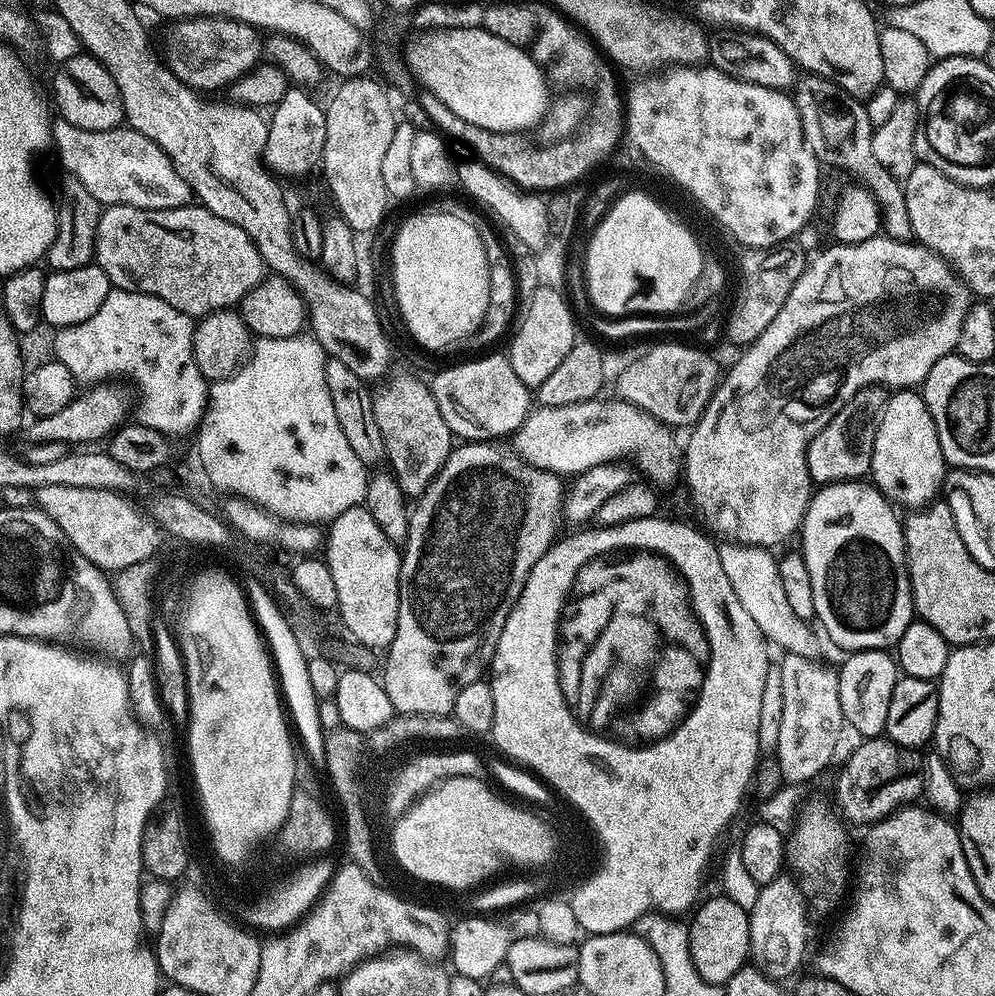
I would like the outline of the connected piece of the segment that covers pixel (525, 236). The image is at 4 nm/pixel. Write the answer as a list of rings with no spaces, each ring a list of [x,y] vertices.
[[[474,158],[468,160],[468,162],[464,163],[461,161],[457,165],[457,183],[459,184],[459,187],[461,189],[464,188],[465,192],[470,197],[490,208],[497,216],[495,216],[495,219],[497,221],[499,221],[498,219],[502,220],[502,226],[505,229],[514,232],[524,244],[528,244],[531,250],[536,250],[544,246],[549,238],[549,220],[547,218],[546,202],[535,193],[519,189],[512,181],[506,179],[499,172],[493,171],[487,164],[483,164]]]

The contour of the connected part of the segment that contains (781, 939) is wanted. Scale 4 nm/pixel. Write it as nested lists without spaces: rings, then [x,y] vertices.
[[[781,874],[774,882],[763,885],[758,894],[758,902],[748,913],[750,922],[751,955],[755,963],[769,976],[792,976],[804,960],[804,951],[808,948],[808,908],[809,901],[801,890],[797,877]]]

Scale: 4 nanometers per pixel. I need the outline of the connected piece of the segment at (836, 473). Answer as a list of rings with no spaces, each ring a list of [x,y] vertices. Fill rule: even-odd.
[[[880,386],[858,390],[858,394],[814,434],[808,443],[808,474],[813,485],[841,484],[844,480],[860,480],[871,473],[874,434],[888,398],[889,393]]]

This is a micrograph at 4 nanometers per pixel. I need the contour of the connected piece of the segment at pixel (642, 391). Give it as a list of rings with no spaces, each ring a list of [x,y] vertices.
[[[656,344],[621,370],[616,392],[623,403],[632,404],[665,426],[692,426],[712,400],[721,376],[722,368],[716,365],[715,358],[700,348],[691,348],[688,344]]]

